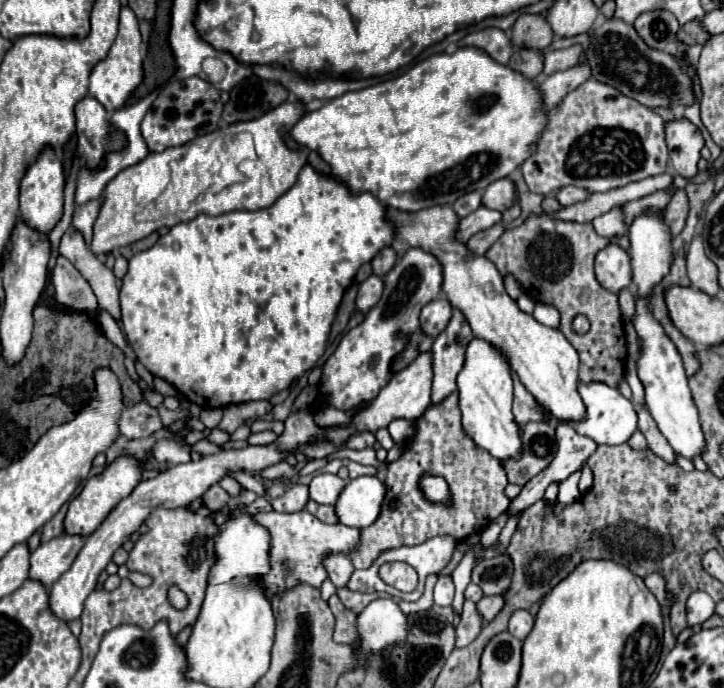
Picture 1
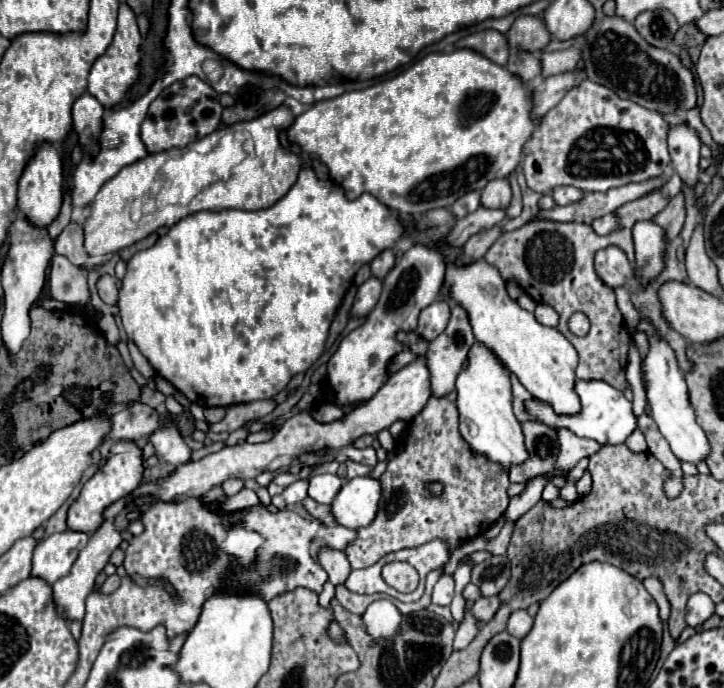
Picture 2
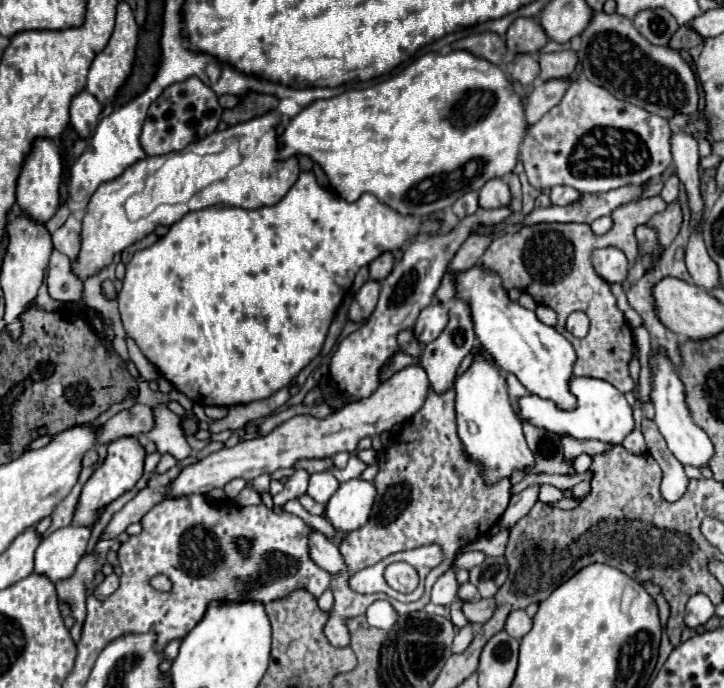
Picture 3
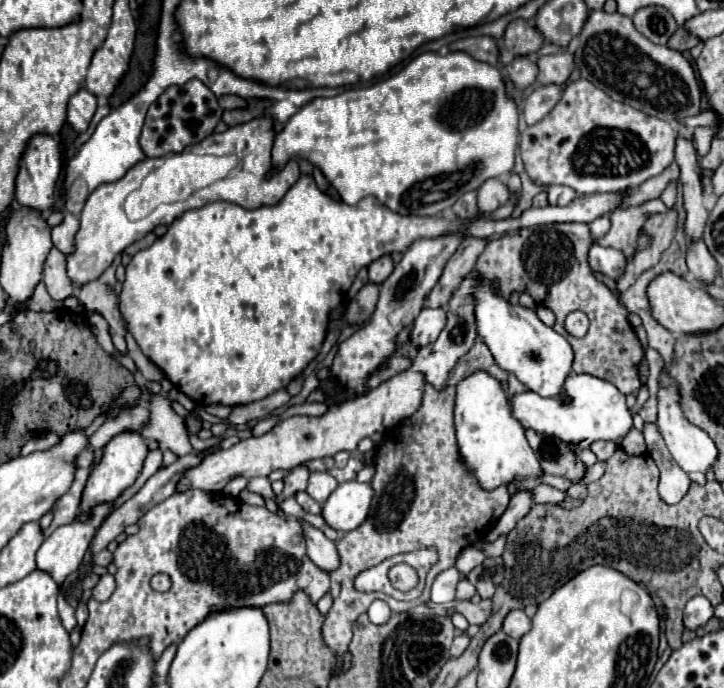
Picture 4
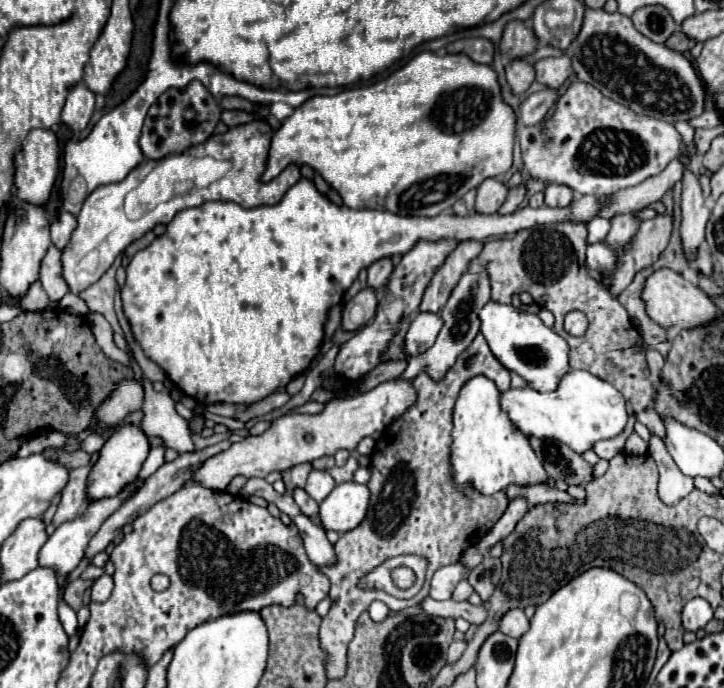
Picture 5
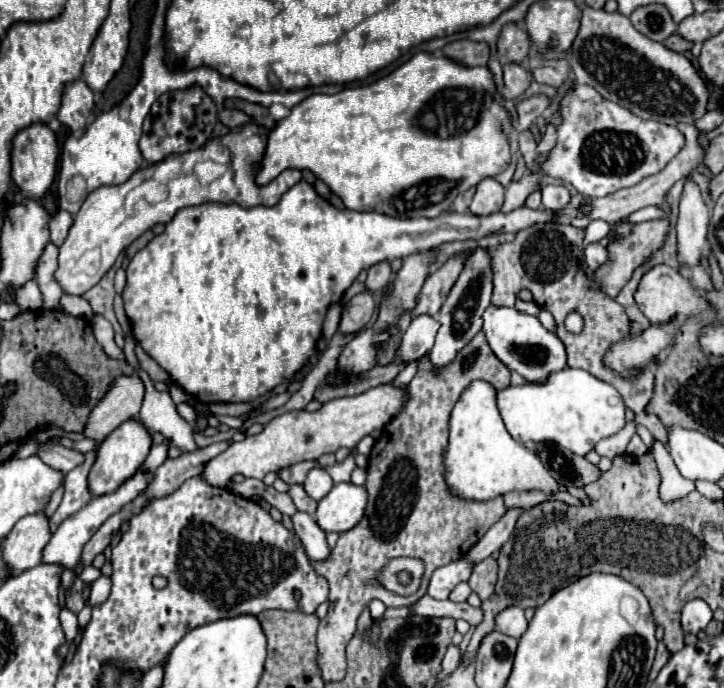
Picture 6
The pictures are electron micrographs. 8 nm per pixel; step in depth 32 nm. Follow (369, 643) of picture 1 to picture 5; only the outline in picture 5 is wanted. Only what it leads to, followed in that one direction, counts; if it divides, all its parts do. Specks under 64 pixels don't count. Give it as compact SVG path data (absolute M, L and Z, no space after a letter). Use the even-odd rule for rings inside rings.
M374 600L374 602L370 604L368 612L370 612L370 618L372 618L374 622L380 622L380 620L384 620L384 618L388 616L388 606L386 606L384 602L380 602L380 600Z

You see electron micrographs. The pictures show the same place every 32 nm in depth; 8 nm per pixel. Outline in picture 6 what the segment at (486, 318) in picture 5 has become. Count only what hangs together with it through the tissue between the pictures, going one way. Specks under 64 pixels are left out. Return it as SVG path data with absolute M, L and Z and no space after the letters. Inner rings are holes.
M490 306L484 312L484 334L492 352L510 368L516 370L526 380L546 380L548 374L566 368L566 350L562 340L548 332L536 316L522 314L516 308L496 308Z

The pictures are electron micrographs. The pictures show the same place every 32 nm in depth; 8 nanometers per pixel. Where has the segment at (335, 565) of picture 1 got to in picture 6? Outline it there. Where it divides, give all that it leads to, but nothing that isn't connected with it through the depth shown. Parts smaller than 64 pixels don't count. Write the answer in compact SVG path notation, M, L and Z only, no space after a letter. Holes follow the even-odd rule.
M296 512L292 516L292 526L296 536L302 540L306 554L310 556L310 560L326 560L330 556L330 548L326 544L326 534L318 528L318 524L314 522L314 518L306 512Z

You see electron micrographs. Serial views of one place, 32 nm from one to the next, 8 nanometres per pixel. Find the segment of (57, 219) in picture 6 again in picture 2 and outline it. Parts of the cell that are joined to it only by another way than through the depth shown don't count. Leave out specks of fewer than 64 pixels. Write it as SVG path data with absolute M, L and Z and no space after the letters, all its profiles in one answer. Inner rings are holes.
M70 220L70 224L58 234L54 240L54 250L64 254L74 266L84 262L84 236L82 226L76 220Z

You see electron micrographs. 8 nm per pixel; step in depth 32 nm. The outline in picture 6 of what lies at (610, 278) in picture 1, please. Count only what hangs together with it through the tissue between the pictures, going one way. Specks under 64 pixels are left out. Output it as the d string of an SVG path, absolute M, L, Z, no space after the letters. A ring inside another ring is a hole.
M590 244L584 250L584 264L586 264L586 270L590 270L590 272L598 270L606 260L608 260L608 252L600 244Z

